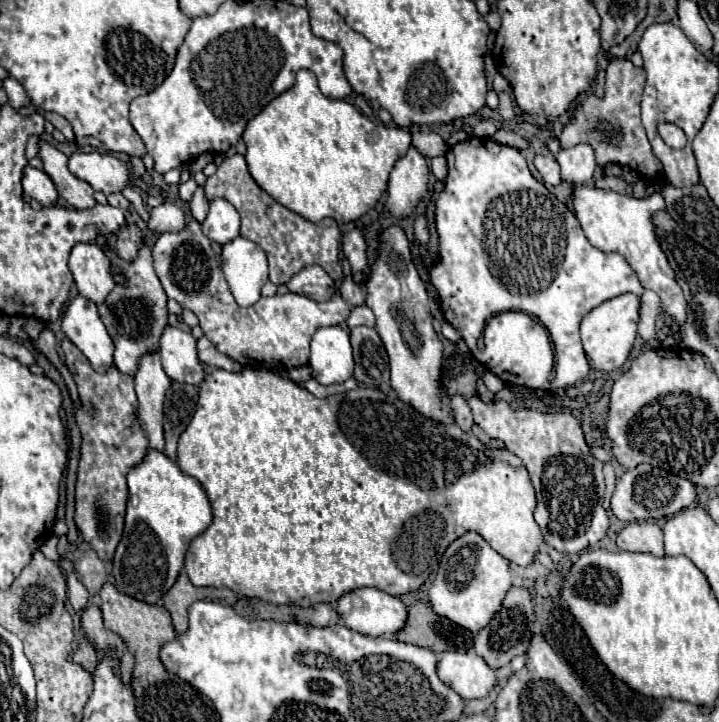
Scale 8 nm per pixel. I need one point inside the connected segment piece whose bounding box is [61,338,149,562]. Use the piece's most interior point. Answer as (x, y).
(112, 442)

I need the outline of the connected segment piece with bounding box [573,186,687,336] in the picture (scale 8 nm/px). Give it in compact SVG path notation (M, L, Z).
M575 186L573 206L575 206L575 216L579 218L587 240L601 252L621 254L629 262L629 266L637 272L641 286L659 294L661 306L663 306L661 314L665 316L669 330L677 336L681 326L687 320L687 300L683 296L683 290L677 284L677 276L669 266L665 252L659 246L659 240L655 234L657 228L651 218L651 212L666 209L663 196L651 194L645 200L637 200L633 196L621 196L617 192L605 192L591 186Z

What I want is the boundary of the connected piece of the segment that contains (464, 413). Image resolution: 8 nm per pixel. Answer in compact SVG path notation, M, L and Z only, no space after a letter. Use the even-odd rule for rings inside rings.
M453 396L451 402L449 402L449 406L451 406L451 414L455 418L455 424L461 430L469 432L471 426L473 426L473 416L471 416L471 408L469 408L467 400L463 400L463 396Z

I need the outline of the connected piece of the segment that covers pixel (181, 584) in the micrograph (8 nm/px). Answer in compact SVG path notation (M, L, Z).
M181 572L177 582L163 596L165 608L169 610L169 614L173 618L175 632L185 632L187 630L187 604L191 604L191 600L199 600L199 598L203 598L203 600L223 598L223 602L231 604L231 606L235 606L235 602L237 602L237 596L231 590L225 590L225 588L197 588L197 586L191 584L187 574Z

